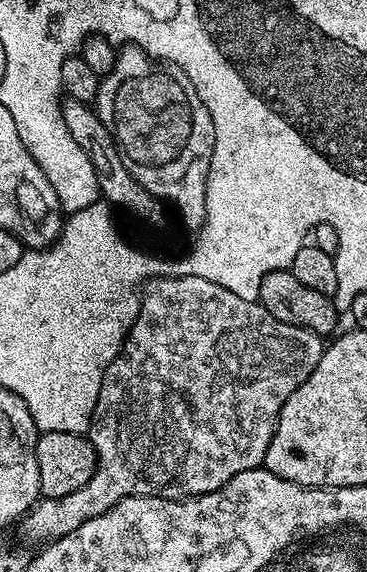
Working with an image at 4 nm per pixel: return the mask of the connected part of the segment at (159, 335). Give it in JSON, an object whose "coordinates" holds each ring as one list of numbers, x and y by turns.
{"coordinates":[[177,275,162,276,150,279,146,283,145,289,141,294,139,303,139,311,136,314,135,323,129,328,127,338,120,348,119,354,107,366,103,373,99,395,97,396,96,408,92,414,89,437,93,448,95,449,95,471,89,480,89,484,85,484,85,488,81,488,77,492,69,492,69,496,61,496,60,498,43,498,35,503,21,519,21,527,23,526,23,534,33,542,38,544,46,544,57,538,64,538,69,532,73,532,77,528,81,528,81,524,85,524,85,520,93,520,93,516,101,516,101,512,109,512,109,508,113,508,122,498,190,498,196,494,208,494,209,492,217,492,225,484,229,484,229,480,233,480,233,476,237,476,237,472,249,472,257,470,263,466,265,460,265,452,269,448,269,440,275,431,275,422,279,418,281,408,285,404,285,400,289,400,289,396,293,396,293,392,297,392,297,388,301,388,301,384,305,384,305,380,309,380,309,376,313,372,313,368,317,368,317,360,321,360,325,349,325,342,320,335,315,334,312,330,307,330,303,326,294,326,293,324,281,324,281,320,277,320,277,316,273,316,264,308,257,300,250,302,249,300,241,300,241,296,233,296,233,292,229,292,229,288,221,288,221,284,213,284,213,280,201,280,201,276,185,276]]}

